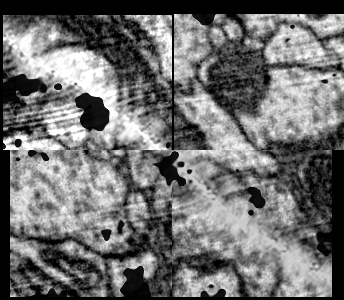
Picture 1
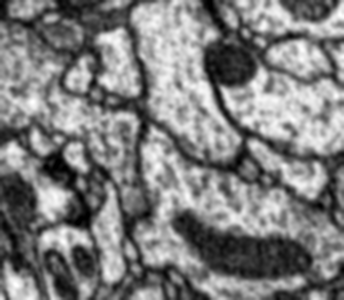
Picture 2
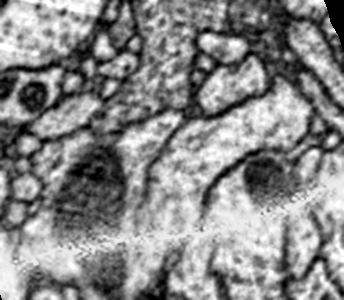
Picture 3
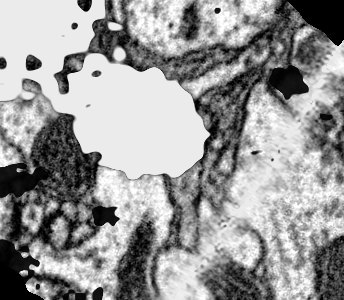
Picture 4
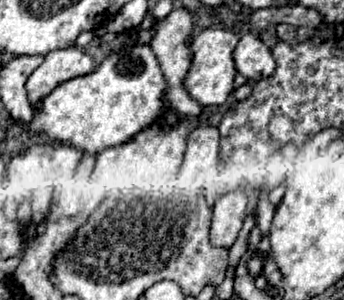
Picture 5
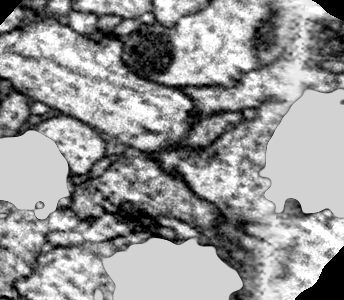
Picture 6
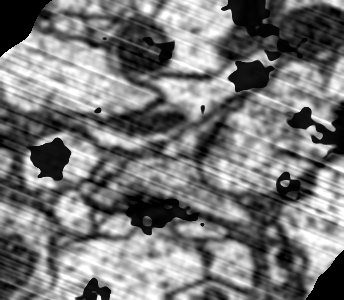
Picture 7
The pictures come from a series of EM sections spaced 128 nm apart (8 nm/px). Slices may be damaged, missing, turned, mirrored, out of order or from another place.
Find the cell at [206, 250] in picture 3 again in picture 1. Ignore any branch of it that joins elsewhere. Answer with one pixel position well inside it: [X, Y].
[194, 127]

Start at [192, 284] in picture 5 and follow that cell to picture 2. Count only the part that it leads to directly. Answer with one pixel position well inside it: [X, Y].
[263, 243]

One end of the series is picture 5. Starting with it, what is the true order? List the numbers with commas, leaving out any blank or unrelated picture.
5, 3, 2, 6, 7, 1, 4

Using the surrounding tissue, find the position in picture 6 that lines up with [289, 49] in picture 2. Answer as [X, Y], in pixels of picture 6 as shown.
[174, 2]

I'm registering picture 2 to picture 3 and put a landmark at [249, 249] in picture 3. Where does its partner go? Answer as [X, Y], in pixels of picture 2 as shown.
[292, 115]

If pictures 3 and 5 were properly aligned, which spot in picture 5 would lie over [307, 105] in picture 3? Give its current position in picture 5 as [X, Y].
[182, 0]

